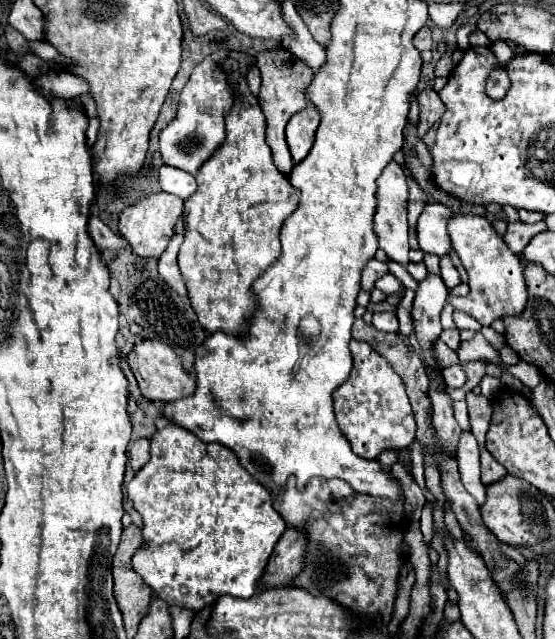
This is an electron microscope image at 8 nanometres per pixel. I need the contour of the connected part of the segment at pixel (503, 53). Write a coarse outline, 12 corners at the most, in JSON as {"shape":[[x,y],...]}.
{"shape":[[505,40],[491,44],[491,50],[501,62],[515,56]]}

